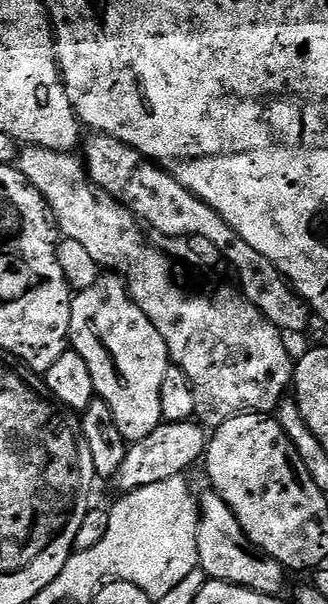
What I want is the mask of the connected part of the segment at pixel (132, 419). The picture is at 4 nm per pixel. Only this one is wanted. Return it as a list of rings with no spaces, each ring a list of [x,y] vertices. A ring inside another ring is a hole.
[[[112,272],[101,273],[97,282],[90,284],[90,288],[79,291],[73,297],[68,336],[71,349],[80,354],[82,360],[86,360],[86,366],[90,368],[99,401],[105,402],[114,412],[118,432],[122,432],[125,443],[146,440],[146,436],[150,436],[150,432],[154,432],[154,428],[158,428],[164,421],[162,384],[170,368],[170,359],[166,340],[162,340],[158,328],[150,324],[146,312],[142,312],[142,308],[134,304],[134,300],[128,295],[128,287],[125,286],[123,278]]]

